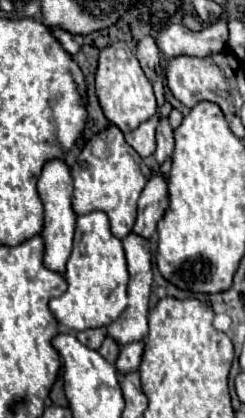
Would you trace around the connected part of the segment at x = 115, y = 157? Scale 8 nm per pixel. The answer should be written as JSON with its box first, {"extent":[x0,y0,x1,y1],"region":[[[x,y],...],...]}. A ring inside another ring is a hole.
{"extent":[72,127,150,239],"region":[[[108,127],[94,135],[78,155],[78,161],[72,167],[74,177],[74,197],[72,209],[78,215],[90,211],[104,211],[110,219],[112,233],[118,239],[124,239],[136,221],[136,205],[144,185],[150,179],[148,163],[134,153],[134,149],[124,141],[124,135],[118,127]]]}

